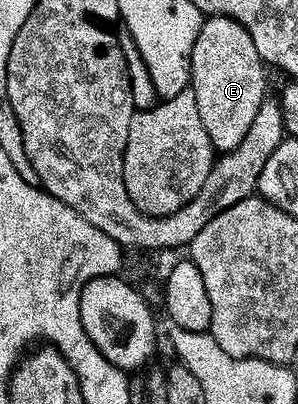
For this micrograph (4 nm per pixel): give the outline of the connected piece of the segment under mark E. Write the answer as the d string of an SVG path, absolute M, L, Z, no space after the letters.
M208 16L200 23L200 31L198 32L198 40L194 40L194 52L192 53L192 76L190 79L190 87L194 92L194 99L198 104L198 115L202 118L202 125L206 128L206 134L212 141L212 149L216 152L233 150L242 142L242 136L246 136L246 132L250 132L250 124L254 124L254 116L258 116L258 108L266 101L264 89L267 88L268 82L264 79L264 70L266 71L266 63L258 56L258 48L254 48L254 40L250 40L250 32L246 32L246 28L242 28L240 22L236 22L232 18L223 16Z

